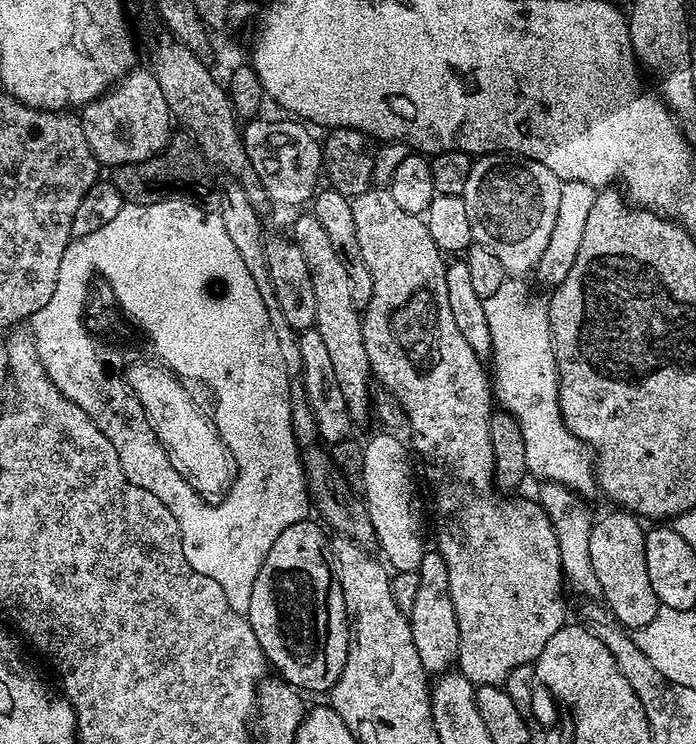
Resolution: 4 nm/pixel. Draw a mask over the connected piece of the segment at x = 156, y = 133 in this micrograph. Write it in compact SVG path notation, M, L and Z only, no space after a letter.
M139 68L129 71L97 100L85 104L79 113L80 125L86 130L86 142L90 142L97 165L109 164L109 169L115 170L121 164L148 160L159 154L174 135L172 112L166 106L166 98L162 98L162 86L158 86L151 70Z

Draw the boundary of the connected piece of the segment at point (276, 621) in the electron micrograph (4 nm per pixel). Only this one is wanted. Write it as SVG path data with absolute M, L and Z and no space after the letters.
M312 518L299 520L286 526L286 530L278 534L274 546L270 546L270 554L266 554L262 562L262 570L258 570L258 578L254 578L252 592L247 593L246 615L254 630L254 638L258 638L258 646L262 646L265 661L271 667L273 664L283 679L305 693L328 694L338 682L342 666L346 666L348 642L347 639L341 638L346 628L346 606L342 598L340 578L330 563L329 537L327 535L324 537L325 529L315 519L313 520Z

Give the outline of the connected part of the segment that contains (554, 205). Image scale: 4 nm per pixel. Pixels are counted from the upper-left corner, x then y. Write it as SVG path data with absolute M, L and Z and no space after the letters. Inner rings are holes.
M484 154L473 159L463 194L472 239L502 262L505 273L531 273L546 246L550 246L550 234L554 234L554 221L558 218L561 183L542 162L524 156Z

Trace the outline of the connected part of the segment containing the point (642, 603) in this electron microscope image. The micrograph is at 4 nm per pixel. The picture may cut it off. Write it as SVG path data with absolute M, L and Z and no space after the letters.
M612 510L592 526L590 560L605 605L621 627L635 630L646 626L656 616L659 600L646 571L645 529L641 521L629 512Z

